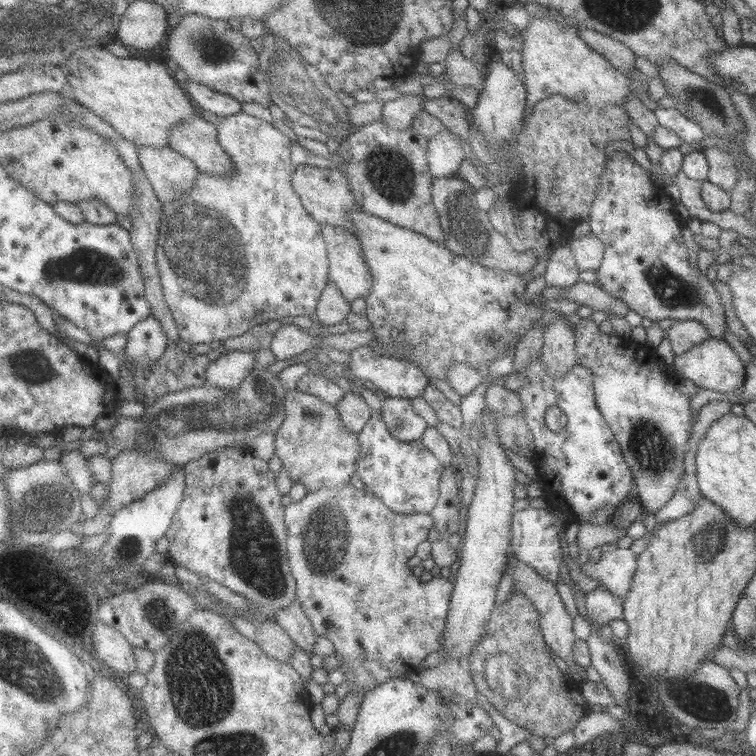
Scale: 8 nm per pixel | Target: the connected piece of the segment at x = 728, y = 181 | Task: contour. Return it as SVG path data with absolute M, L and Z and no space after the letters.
M717 146L706 147L703 150L709 164L708 181L731 193L738 183L738 168L734 158L726 149Z

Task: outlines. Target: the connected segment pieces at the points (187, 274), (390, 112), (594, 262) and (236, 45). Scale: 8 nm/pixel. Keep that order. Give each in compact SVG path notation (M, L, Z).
M246 111L226 116L217 125L218 130L220 130L220 142L223 143L228 154L231 154L232 158L236 160L236 171L230 176L202 174L200 180L195 183L194 190L191 190L191 194L183 199L184 202L175 202L176 206L165 204L164 224L162 224L162 236L160 236L160 248L158 248L159 268L164 286L166 286L167 301L175 314L183 340L191 344L211 344L211 342L217 340L225 342L228 338L243 336L252 328L272 320L278 321L288 316L312 316L312 314L317 314L324 291L332 281L331 256L329 255L327 238L323 234L323 225L315 220L295 190L294 180L296 171L300 169L300 166L292 162L292 144L294 141L286 136L282 130L276 128L274 123L258 118L256 115L248 114Z
M402 94L402 97L389 101L383 108L385 113L382 119L388 125L403 131L413 126L416 114L422 112L424 105L418 95Z
M593 233L586 234L578 240L571 239L569 248L579 272L597 272L602 265L605 247L603 242Z
M203 14L186 15L179 23L174 23L169 33L168 50L171 65L182 67L192 81L211 86L214 90L232 95L242 102L258 102L268 108L278 102L274 97L271 81L263 71L261 53L256 52L252 39L243 30L232 28L227 20L216 20Z

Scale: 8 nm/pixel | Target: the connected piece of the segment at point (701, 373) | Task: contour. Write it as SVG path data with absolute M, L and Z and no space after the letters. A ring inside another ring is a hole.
M710 338L700 345L694 345L688 353L675 355L673 362L676 373L692 380L698 387L709 388L721 393L732 393L746 380L746 362L742 361L738 354L724 339Z

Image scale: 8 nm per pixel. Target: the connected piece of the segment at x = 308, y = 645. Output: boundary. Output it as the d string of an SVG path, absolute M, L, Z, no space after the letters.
M299 598L290 607L278 610L276 621L288 630L288 634L304 650L312 655L316 654L314 648L316 648L319 634L308 611L304 609L304 603Z

